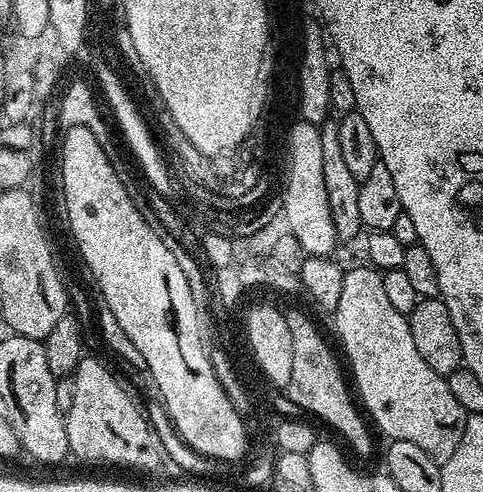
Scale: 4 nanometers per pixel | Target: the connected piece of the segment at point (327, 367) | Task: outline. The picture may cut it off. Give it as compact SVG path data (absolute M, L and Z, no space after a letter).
M287 309L285 316L288 320L288 332L292 332L292 380L288 390L290 399L307 415L311 414L311 419L319 418L324 425L331 426L356 453L368 453L374 446L370 439L371 427L363 411L356 405L347 375L344 370L342 375L342 370L338 367L339 355L330 351L325 336L318 331L317 324L304 311Z

